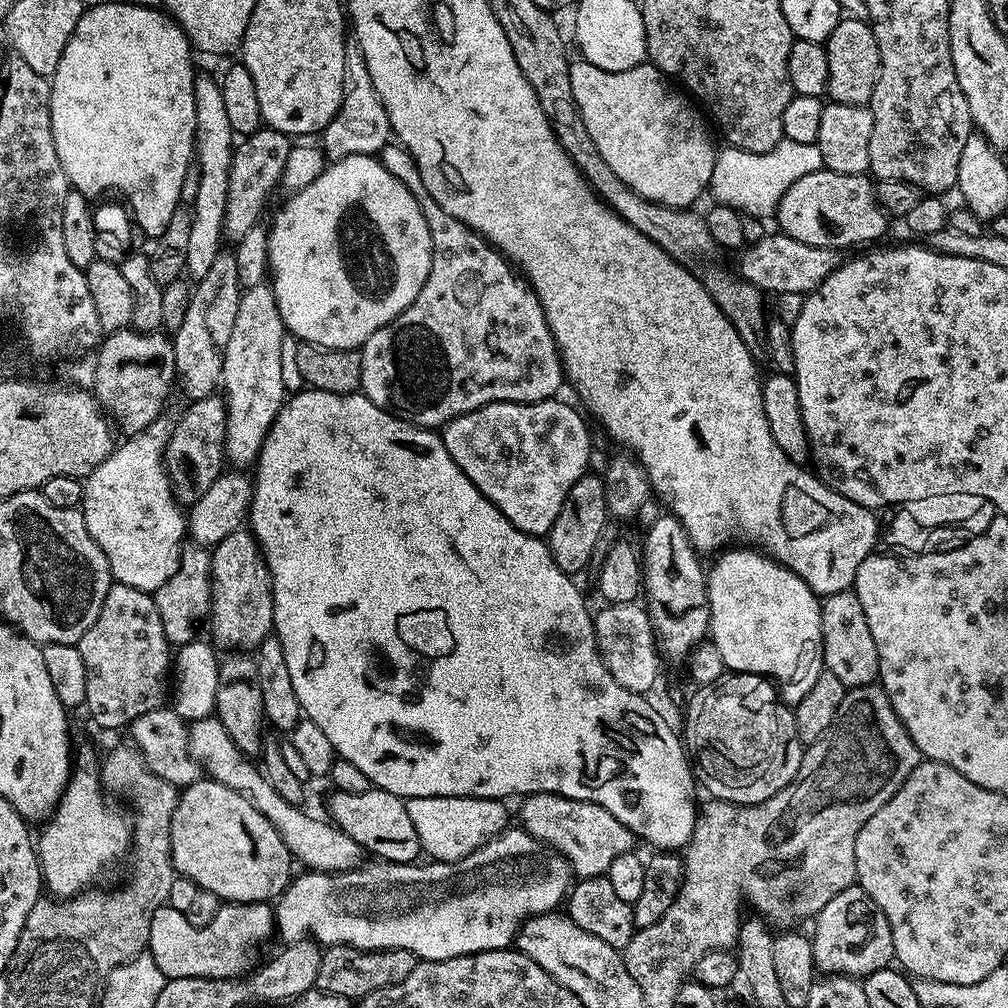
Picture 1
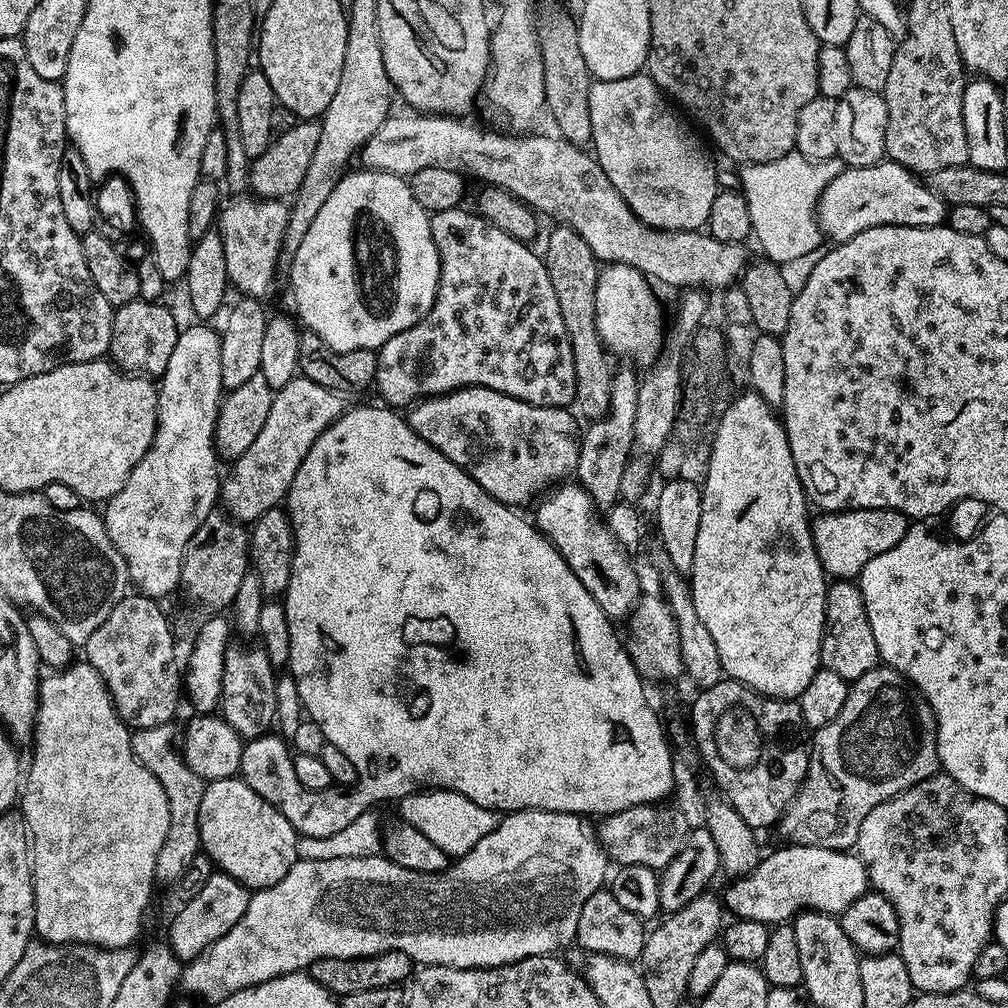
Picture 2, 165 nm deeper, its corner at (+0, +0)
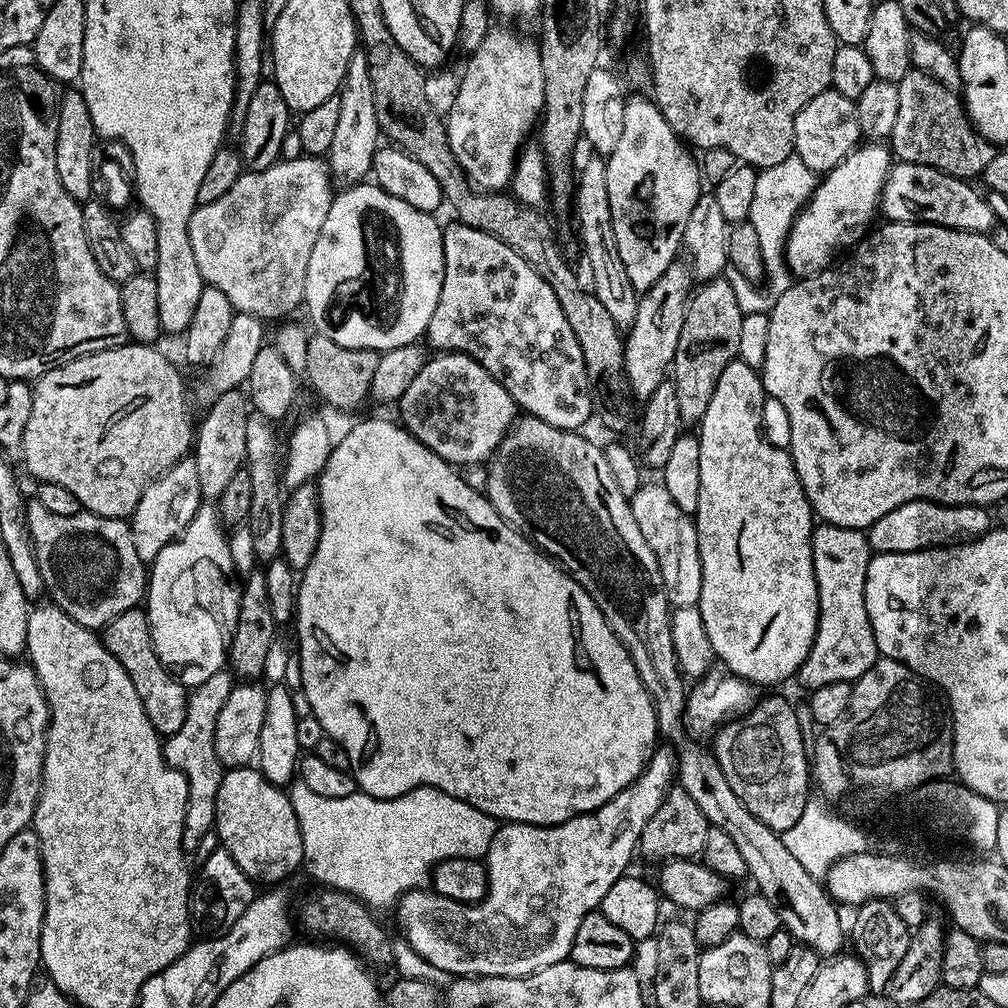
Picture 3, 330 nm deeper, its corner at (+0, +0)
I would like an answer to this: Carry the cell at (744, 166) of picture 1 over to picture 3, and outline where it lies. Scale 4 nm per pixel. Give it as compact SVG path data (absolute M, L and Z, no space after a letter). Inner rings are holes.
M793 154L778 162L778 166L759 169L756 177L758 182L754 186L754 202L750 206L747 221L753 224L761 242L766 285L772 292L785 292L794 282L794 277L784 258L784 245L788 243L788 235L796 217L816 192L818 174L810 170L802 158Z

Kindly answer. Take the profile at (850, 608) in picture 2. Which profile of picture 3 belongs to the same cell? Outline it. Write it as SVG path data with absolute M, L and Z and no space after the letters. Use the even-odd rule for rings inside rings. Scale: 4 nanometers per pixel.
M821 523L812 534L812 561L818 586L820 617L816 637L798 681L805 690L830 686L830 682L852 684L866 674L878 659L870 614L866 614L866 570L870 559L867 535L859 528Z

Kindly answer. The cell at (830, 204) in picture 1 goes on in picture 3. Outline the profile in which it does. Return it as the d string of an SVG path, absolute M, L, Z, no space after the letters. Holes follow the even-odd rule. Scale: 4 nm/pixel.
M896 162L888 169L888 177L880 195L879 211L885 221L894 224L937 224L943 228L957 228L959 232L991 233L998 223L996 212L968 184L971 183L967 179L948 176L930 166Z

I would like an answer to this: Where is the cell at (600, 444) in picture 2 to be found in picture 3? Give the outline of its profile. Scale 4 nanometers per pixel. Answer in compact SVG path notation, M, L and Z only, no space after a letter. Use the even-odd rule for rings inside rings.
M677 258L673 264L666 266L662 278L658 278L654 286L639 293L638 314L634 314L634 322L623 337L624 366L622 371L623 378L628 379L627 391L635 399L637 396L639 399L637 401L646 401L669 375L670 365L678 347L678 338L681 337L684 316L693 292L694 273L683 259Z

